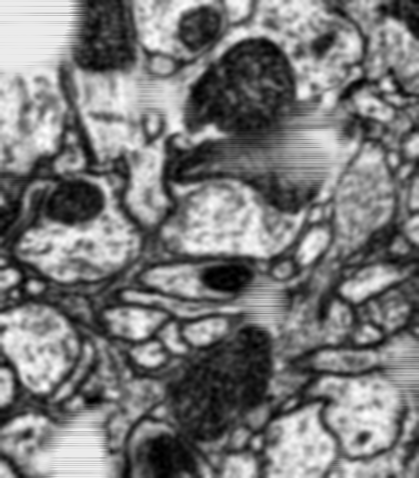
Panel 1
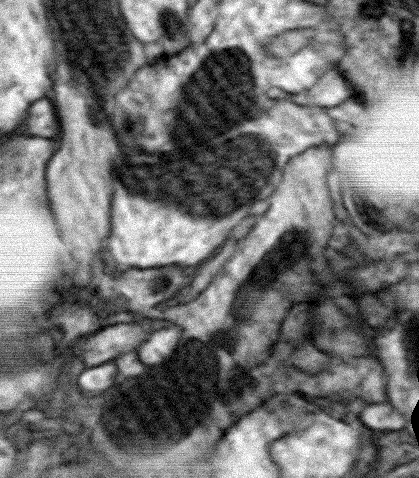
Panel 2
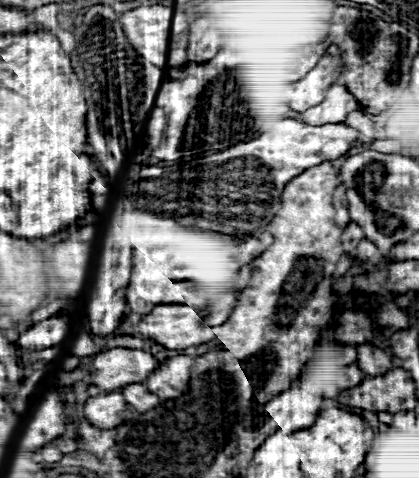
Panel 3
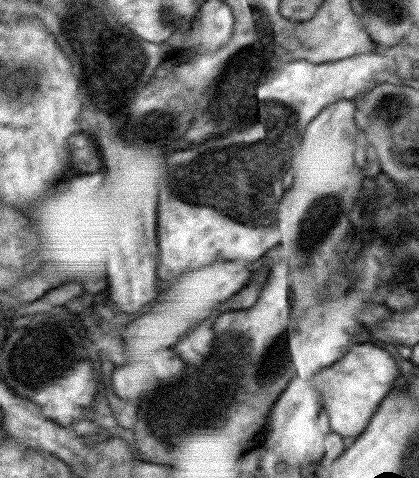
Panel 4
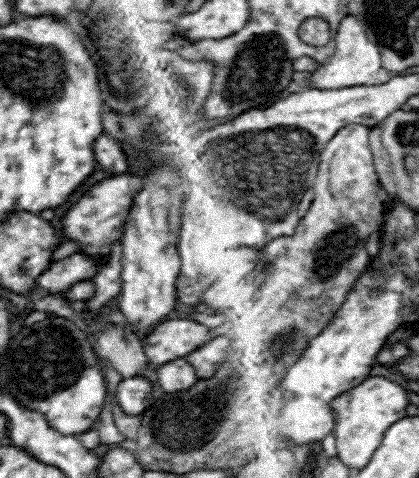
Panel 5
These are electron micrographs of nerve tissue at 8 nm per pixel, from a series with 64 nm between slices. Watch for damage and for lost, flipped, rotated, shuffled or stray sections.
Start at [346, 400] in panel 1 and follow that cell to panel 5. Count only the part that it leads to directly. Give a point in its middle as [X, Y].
[362, 415]

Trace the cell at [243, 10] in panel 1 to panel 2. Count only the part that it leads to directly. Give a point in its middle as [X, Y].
[203, 16]

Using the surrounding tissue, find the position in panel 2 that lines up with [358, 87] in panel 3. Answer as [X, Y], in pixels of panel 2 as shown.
[358, 72]

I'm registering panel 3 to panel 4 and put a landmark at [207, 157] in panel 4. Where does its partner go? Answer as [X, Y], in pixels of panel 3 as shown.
[177, 173]

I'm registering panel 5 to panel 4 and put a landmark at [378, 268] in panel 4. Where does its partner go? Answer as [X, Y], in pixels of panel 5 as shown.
[397, 306]

